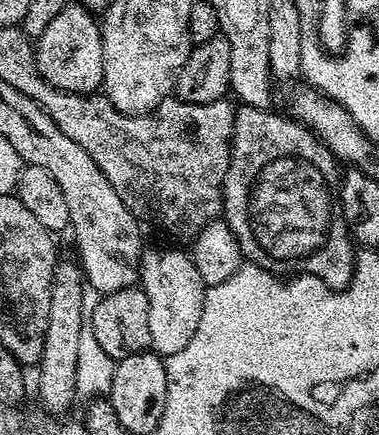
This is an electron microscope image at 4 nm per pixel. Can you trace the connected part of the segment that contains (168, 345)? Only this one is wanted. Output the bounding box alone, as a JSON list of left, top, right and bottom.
[139,248,206,357]

